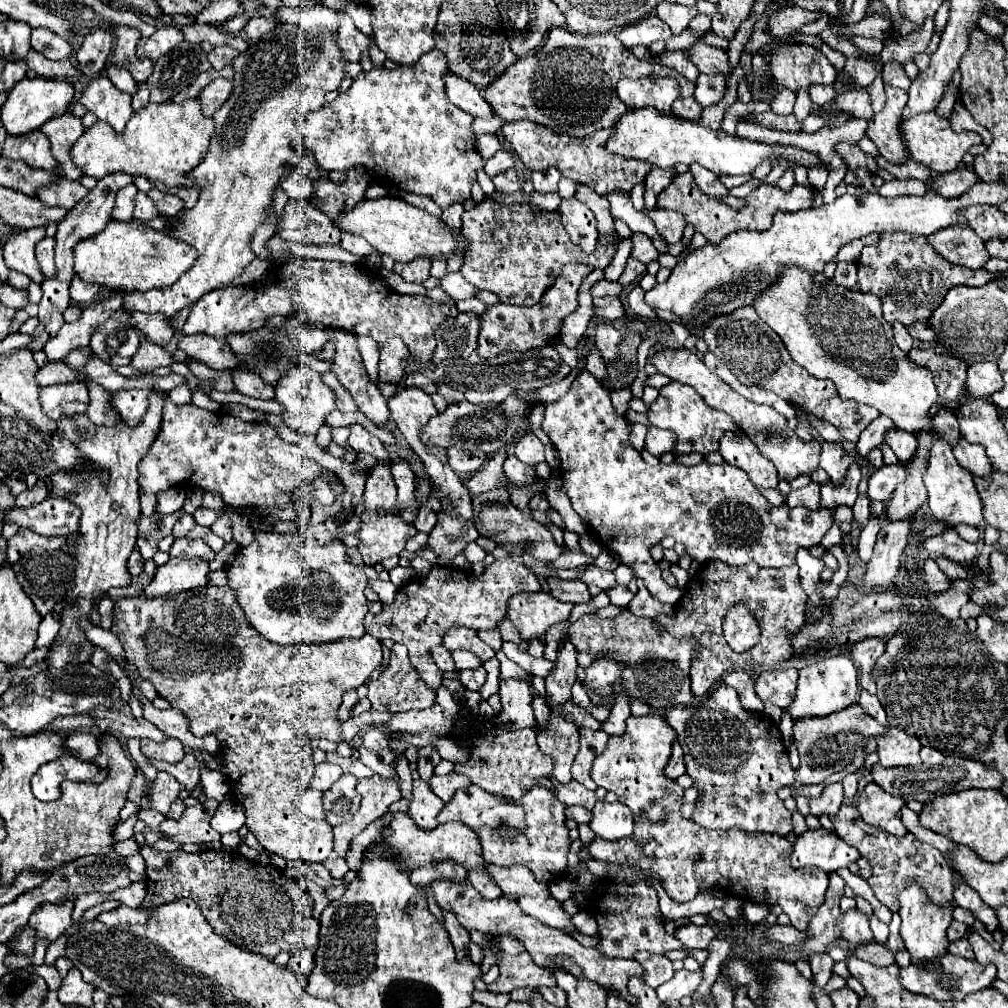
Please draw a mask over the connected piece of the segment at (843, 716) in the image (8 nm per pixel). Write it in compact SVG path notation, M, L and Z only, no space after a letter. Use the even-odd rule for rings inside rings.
M858 703L842 709L840 713L832 713L828 717L812 717L800 719L794 723L794 741L800 753L800 767L796 769L796 781L800 785L822 783L828 775L842 771L854 757L862 755L870 737L880 737L888 733L888 727L876 723L876 719L868 717Z

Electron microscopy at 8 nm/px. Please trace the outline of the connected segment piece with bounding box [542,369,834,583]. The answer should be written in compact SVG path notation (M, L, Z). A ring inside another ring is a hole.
M586 369L576 377L572 389L546 405L542 431L550 437L552 445L560 453L560 469L564 491L570 495L574 511L590 525L596 535L610 547L612 553L620 557L622 563L636 565L636 573L648 583L652 581L652 557L650 547L658 545L666 535L674 535L678 543L686 547L686 553L698 563L704 561L724 561L726 565L746 565L756 561L760 567L786 567L794 563L798 547L812 547L822 541L834 523L834 511L828 509L806 509L788 505L770 505L766 497L752 485L748 475L734 465L710 465L706 461L686 467L680 463L660 463L650 467L644 463L640 453L622 437L630 437L630 425L624 415L618 415L610 403L610 393L602 383L594 379Z

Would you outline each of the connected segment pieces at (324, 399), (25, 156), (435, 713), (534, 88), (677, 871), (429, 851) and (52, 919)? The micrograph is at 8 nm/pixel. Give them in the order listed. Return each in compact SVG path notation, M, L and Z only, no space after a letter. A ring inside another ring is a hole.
M294 365L276 385L276 401L284 407L284 413L280 415L280 419L284 421L284 425L288 425L290 429L294 429L296 433L304 433L304 435L316 435L320 427L326 425L326 415L332 413L336 409L336 395L332 389L328 389L320 375L316 371L312 371L308 365Z
M32 131L24 137L8 135L2 155L8 159L22 159L32 169L52 171L58 165L58 161L50 153L50 141L42 131Z
M436 703L428 709L422 709L422 711L404 711L404 713L394 713L392 719L384 725L384 727L378 727L382 733L386 731L406 731L406 733L412 733L412 735L418 735L422 729L432 729L436 735L442 735L442 737L452 737L452 739L458 739L462 737L466 741L466 747L468 747L468 761L466 763L454 763L454 773L460 773L460 775L466 775L474 785L490 791L490 793L496 793L496 795L502 795L506 799L520 799L524 795L524 783L538 783L540 779L548 779L552 781L552 757L548 757L546 753L540 753L538 745L536 745L536 733L534 729L516 729L516 731L506 731L502 729L502 725L498 725L496 717L494 719L486 719L482 715L474 715L470 711L460 711L458 715L454 717L446 717L444 709Z
M566 27L552 29L546 45L540 51L520 57L496 81L492 81L488 89L484 89L484 99L494 113L506 121L530 119L556 133L586 137L598 129L610 129L622 113L630 111L630 107L616 97L618 79L638 79L648 75L676 77L682 89L678 109L682 107L684 119L698 121L702 109L694 101L694 83L654 61L636 59L632 51L616 39L614 31L600 35L578 35Z
M660 715L628 717L626 731L612 735L604 753L594 759L590 777L598 787L614 791L620 803L628 805L634 815L634 833L620 841L604 841L595 837L590 854L596 861L630 865L662 879L668 897L676 903L692 901L702 887L720 887L720 891L758 905L780 905L792 925L804 931L824 903L828 873L822 869L792 869L792 843L774 833L752 833L742 829L710 831L684 819L680 813L684 789L664 777L670 759L670 745L676 739L674 729ZM780 877L780 887L776 879Z
M396 813L390 827L392 827L392 835L384 839L384 853L394 855L394 861L396 861L396 865L400 865L400 869L412 871L416 867L424 867L434 861L454 859L468 871L468 879L486 899L502 897L496 881L492 881L492 877L488 877L488 873L484 873L484 869L480 869L480 865L486 865L486 861L482 859L482 853L480 853L480 839L476 839L476 833L462 821L442 823L432 831L422 831L414 825L414 821L406 813Z
M66 899L62 903L44 903L30 915L26 927L36 931L36 941L46 939L54 943L68 927L72 927L72 909L74 899Z

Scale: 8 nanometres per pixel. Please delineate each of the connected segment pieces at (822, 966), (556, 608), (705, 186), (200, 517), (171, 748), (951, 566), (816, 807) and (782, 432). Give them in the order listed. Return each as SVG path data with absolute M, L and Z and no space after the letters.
M826 953L822 955L812 955L810 957L810 967L812 967L812 979L818 987L824 987L828 983L828 979L832 977L832 967L834 967L834 959Z
M540 591L540 593L522 593L510 599L508 603L508 617L514 623L514 627L520 631L520 637L524 641L546 639L548 627L554 623L562 623L570 617L574 605L562 603L558 599L552 599L552 595Z
M696 163L696 165L690 165L690 173L694 175L694 181L702 193L706 193L710 197L726 197L728 195L728 189L720 183L718 175L714 175L712 171L708 171Z
M200 507L200 509L196 509L196 511L192 513L192 517L194 517L194 521L196 521L200 527L210 527L210 525L216 521L218 513L212 511L212 509L204 509L204 507Z
M166 737L164 743L142 741L142 751L150 759L160 759L168 763L178 763L184 757L184 745L174 737Z
M938 559L936 561L940 565L940 569L950 577L950 579L968 579L968 569L950 561L950 559Z
M834 783L834 785L828 785L824 789L824 793L818 797L818 799L806 799L806 797L796 797L796 803L798 803L798 811L802 815L834 815L838 813L840 805L844 801L844 791L842 791L842 783Z
M664 349L664 351L658 351L656 355L652 355L650 363L660 373L668 375L672 381L680 381L680 383L686 383L686 385L694 387L698 391L698 395L712 409L718 409L718 411L728 413L736 421L736 425L740 425L746 431L746 435L760 449L760 453L764 457L768 457L776 465L780 479L792 481L798 475L812 475L812 471L818 467L820 449L822 449L822 445L818 443L818 439L802 441L794 431L788 429L788 423L786 423L786 417L784 415L780 415L778 411L774 411L768 405L756 405L756 403L744 399L742 395L738 395L730 385L726 385L722 379L718 379L718 375L714 375L712 371L708 371L708 367L698 357L698 353L688 351L688 349Z

